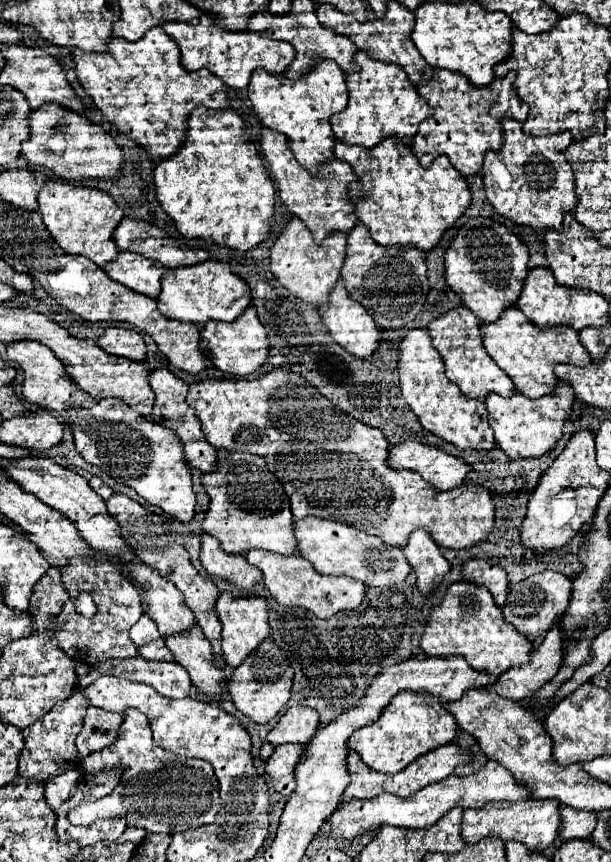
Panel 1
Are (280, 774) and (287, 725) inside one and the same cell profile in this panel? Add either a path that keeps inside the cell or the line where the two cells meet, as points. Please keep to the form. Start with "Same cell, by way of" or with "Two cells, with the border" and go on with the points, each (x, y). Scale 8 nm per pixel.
Two cells, with the border (265, 762), (270, 758), (270, 755), (272, 755), (274, 749), (276, 749), (278, 745), (291, 743), (305, 746)

